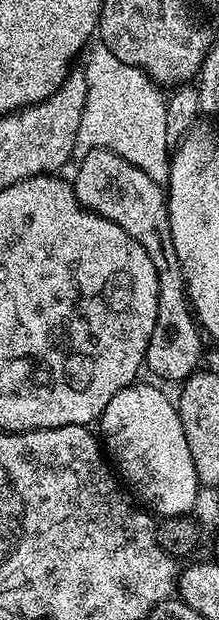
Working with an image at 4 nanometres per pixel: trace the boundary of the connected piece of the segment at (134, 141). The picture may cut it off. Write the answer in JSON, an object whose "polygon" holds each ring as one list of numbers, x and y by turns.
{"polygon":[[102,44,94,46,87,51,88,59,86,54,82,64,88,91,75,149,80,152,109,150,134,164,134,168,142,168,150,180,167,183,170,139,166,136,166,98,161,87,139,66,118,60,110,48]]}

